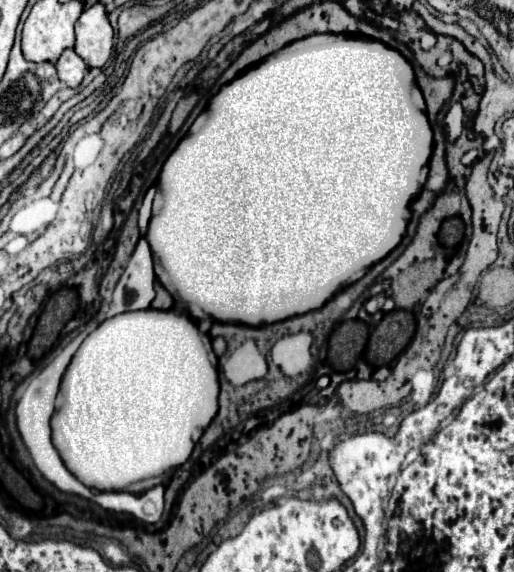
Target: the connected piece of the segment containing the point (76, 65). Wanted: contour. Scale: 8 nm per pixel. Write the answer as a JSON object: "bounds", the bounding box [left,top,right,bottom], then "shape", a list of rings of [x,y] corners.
{"bounds":[56,50,88,88],"shape":[[[64,50],[56,68],[58,68],[58,78],[62,84],[70,88],[78,88],[82,78],[88,74],[88,66],[74,50]]]}

